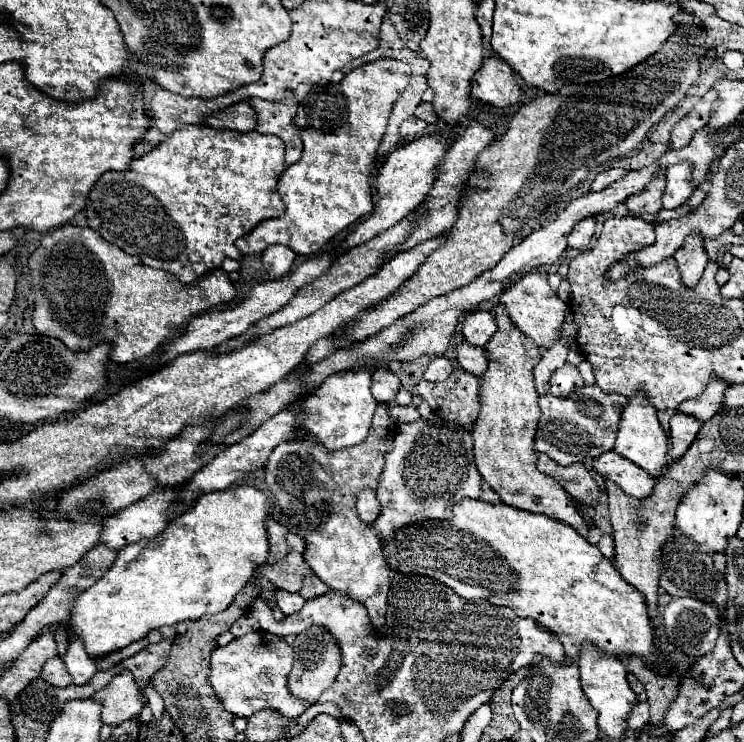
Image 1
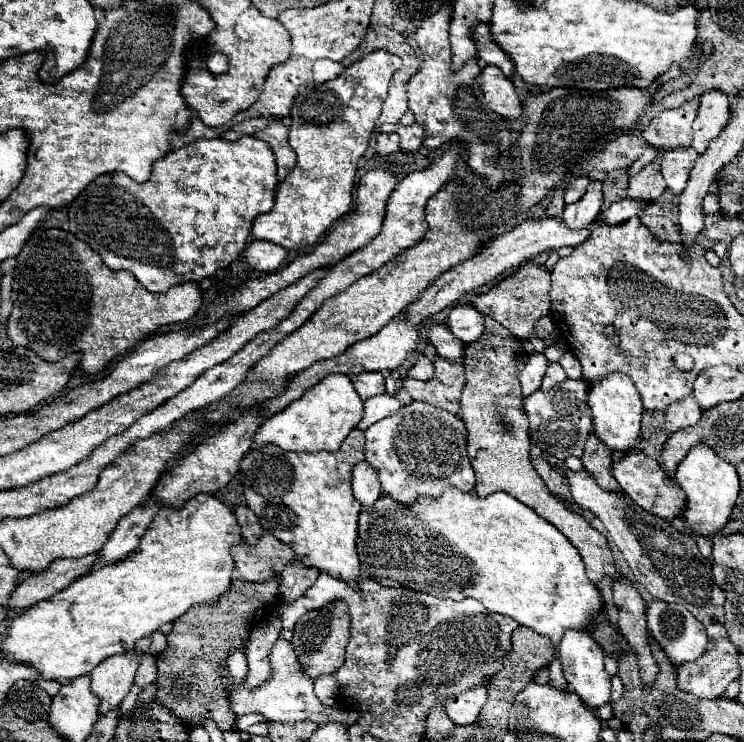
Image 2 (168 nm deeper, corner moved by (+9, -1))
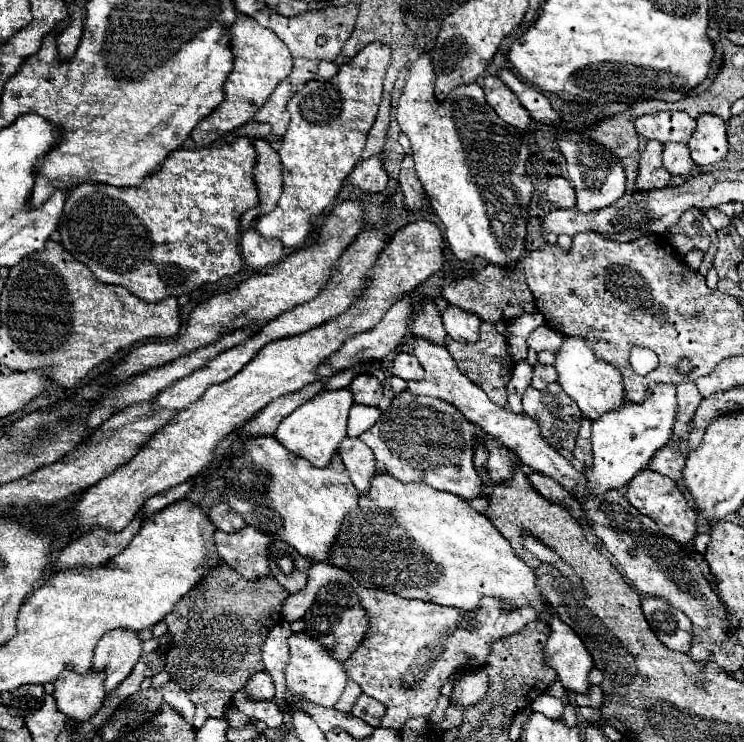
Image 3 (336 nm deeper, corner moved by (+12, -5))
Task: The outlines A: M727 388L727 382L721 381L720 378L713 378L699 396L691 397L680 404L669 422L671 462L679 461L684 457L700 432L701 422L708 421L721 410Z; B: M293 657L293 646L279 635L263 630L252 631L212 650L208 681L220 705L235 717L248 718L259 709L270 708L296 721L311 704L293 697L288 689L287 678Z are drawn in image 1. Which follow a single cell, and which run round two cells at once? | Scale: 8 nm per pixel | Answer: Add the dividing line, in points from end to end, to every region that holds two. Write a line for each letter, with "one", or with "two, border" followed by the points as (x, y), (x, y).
A: two, border (677, 412), (688, 413), (700, 422)
B: one

